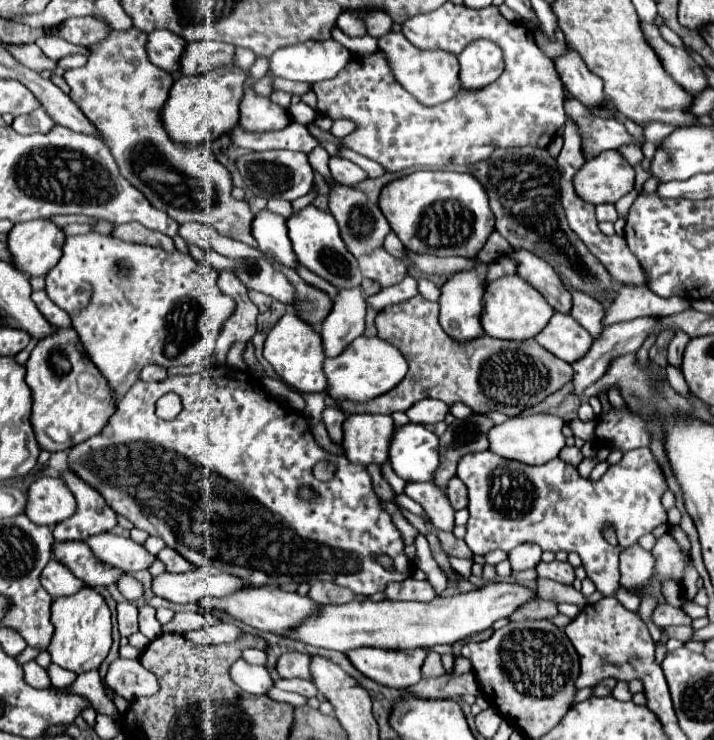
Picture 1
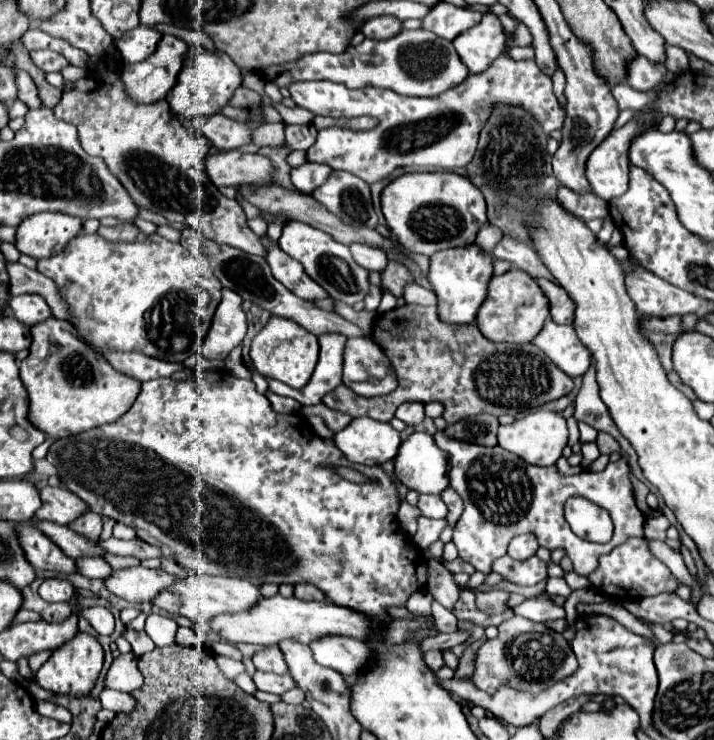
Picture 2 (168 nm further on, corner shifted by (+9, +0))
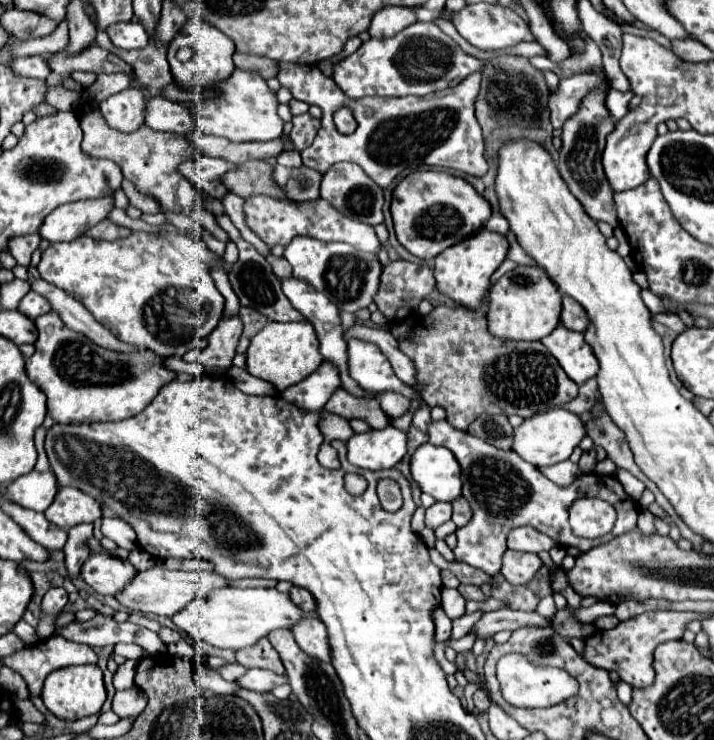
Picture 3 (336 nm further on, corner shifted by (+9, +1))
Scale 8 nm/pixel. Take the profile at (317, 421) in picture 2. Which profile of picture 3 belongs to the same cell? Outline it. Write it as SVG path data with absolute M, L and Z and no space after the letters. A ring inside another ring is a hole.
M325 409L319 411L319 413L321 413L321 417L319 417L321 429L319 429L319 431L323 433L323 437L325 437L327 443L333 441L333 439L345 441L345 439L349 439L349 435L353 435L347 419L343 419L343 417L339 417L339 415L333 415L333 413L325 411Z

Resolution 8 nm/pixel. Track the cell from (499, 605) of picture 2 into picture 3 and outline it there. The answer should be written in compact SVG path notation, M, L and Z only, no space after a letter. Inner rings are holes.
M459 585L459 593L461 593L465 599L485 601L485 595L483 595L483 591L481 591L477 585Z

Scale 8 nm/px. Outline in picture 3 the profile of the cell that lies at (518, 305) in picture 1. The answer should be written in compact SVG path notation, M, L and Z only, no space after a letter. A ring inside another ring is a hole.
M517 267L489 289L487 327L493 337L511 341L543 339L559 325L561 293L541 267Z

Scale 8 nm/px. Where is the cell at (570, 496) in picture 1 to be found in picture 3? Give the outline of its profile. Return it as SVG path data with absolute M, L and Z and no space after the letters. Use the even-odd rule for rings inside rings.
M431 421L429 443L447 447L457 457L461 465L461 481L463 481L461 495L469 501L473 509L471 521L463 529L457 529L457 547L453 549L455 559L471 567L477 567L491 577L495 577L501 571L501 559L503 553L507 551L507 535L515 527L531 525L541 533L545 533L547 537L551 537L553 541L557 541L561 547L565 545L577 547L581 553L587 553L591 547L597 547L601 543L609 543L611 539L629 533L637 527L639 507L629 495L625 495L615 475L603 475L603 477L597 477L593 473L579 475L569 487L557 487L537 467L517 457L517 453L497 449L479 437L473 437L465 431L451 427L447 421ZM579 497L599 497L615 505L617 509L615 531L599 539L575 537L567 521L567 509L571 501Z

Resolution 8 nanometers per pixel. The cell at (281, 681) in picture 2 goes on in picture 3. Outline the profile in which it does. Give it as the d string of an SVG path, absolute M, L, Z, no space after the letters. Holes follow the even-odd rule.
M247 669L247 673L237 683L249 691L271 691L287 683L287 675L285 673L277 675L273 671L263 671L263 669Z

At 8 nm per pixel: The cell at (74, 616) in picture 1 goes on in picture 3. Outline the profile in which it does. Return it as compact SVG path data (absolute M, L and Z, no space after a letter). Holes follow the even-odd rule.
M95 663L61 667L45 677L45 683L41 689L41 699L43 699L45 707L61 719L81 719L81 717L99 713L101 705L105 701L103 673L99 669L99 665L95 665Z

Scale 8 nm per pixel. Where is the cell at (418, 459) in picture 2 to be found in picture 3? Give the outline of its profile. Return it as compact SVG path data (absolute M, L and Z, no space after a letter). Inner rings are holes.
M421 443L411 455L411 477L435 501L453 501L461 495L461 469L449 449Z

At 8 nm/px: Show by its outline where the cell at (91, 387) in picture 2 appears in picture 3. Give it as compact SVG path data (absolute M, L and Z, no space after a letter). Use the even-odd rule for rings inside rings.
M53 311L37 317L35 325L39 337L25 369L27 377L47 395L47 413L55 423L97 423L133 417L153 401L161 385L175 379L175 373L161 369L161 357L153 351L113 353L101 349L81 333L65 327Z

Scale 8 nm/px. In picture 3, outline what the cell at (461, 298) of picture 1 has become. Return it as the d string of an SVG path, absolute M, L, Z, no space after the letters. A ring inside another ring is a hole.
M481 229L477 235L467 237L461 243L445 249L433 261L433 275L437 281L439 293L453 299L455 303L459 303L467 309L477 309L489 289L491 275L505 261L507 249L509 249L507 239L503 235L491 233L487 229Z

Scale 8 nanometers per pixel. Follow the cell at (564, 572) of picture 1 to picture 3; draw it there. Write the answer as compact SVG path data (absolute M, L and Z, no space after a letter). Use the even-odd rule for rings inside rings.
M505 551L501 575L511 585L527 585L535 573L541 569L543 561L537 553L519 553L519 551Z

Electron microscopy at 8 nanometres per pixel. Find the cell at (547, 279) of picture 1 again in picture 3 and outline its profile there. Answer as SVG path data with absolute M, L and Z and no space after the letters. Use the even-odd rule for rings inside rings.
M563 297L563 311L561 311L561 325L573 329L573 331L585 331L589 325L585 309L573 299L573 297Z

